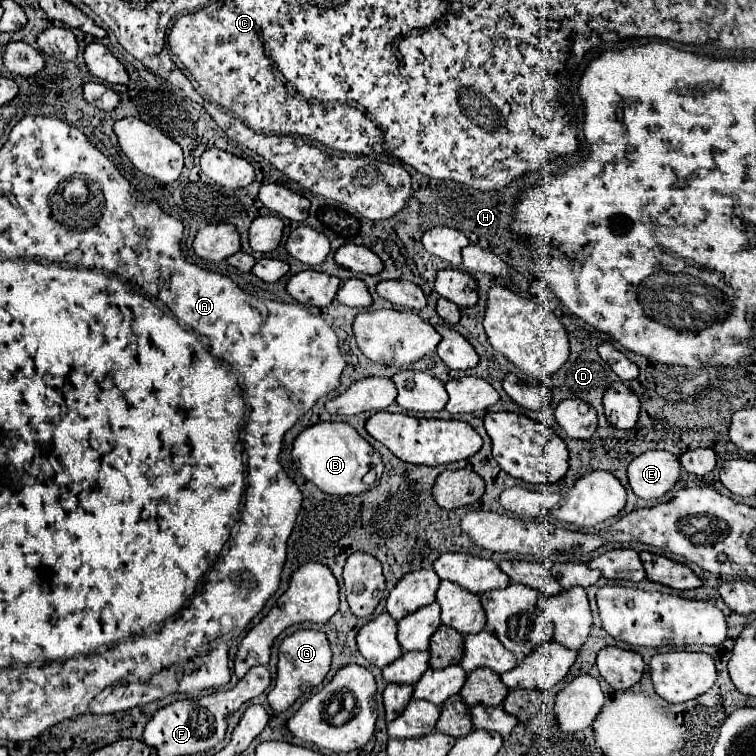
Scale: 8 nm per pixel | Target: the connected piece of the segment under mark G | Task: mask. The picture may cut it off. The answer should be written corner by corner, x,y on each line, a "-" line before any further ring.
296,630
294,634
286,636
280,644
280,656
278,656
278,676
274,688
268,692
268,704
274,712
288,710
300,694
304,694
308,688
318,686
324,676
330,670
332,652
330,644
324,632
320,630

